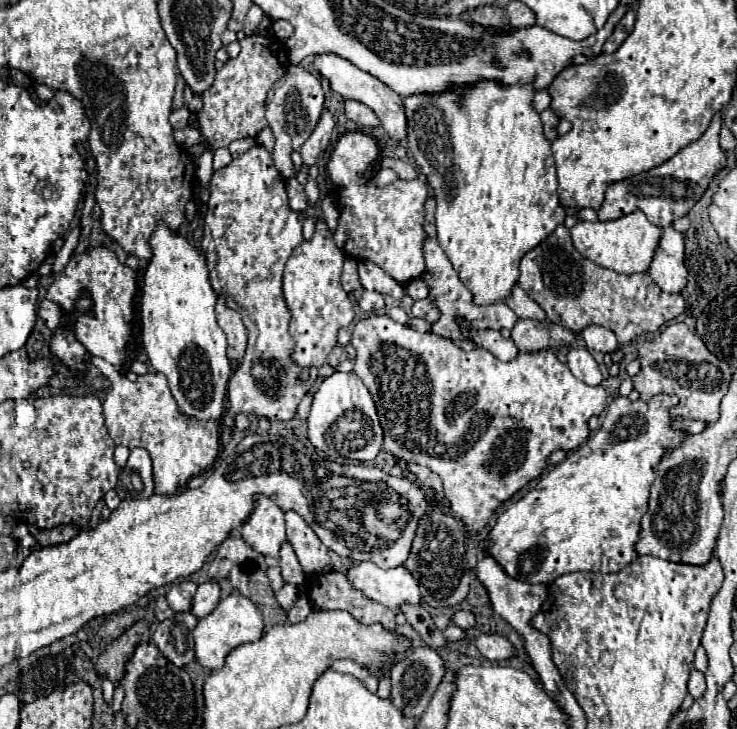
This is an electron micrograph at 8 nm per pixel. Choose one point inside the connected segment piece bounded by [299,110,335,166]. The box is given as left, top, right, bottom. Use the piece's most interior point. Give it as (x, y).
(314, 148)

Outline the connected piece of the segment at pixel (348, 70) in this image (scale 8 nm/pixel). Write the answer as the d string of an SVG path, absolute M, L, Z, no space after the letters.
M317 54L313 60L313 68L327 78L329 86L333 92L341 94L345 100L357 100L363 102L365 106L369 106L377 118L381 120L381 126L385 128L385 132L393 138L393 140L403 140L407 136L407 122L405 122L405 112L403 112L403 100L397 92L393 92L389 86L385 86L381 80L377 80L375 76L359 70L355 64L351 64L349 60L337 56L337 54Z

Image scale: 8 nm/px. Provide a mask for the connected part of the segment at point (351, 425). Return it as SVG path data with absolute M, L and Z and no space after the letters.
M335 372L333 376L325 378L315 392L309 412L309 440L331 460L351 458L369 462L375 460L375 456L381 452L383 430L377 418L375 402L365 384L353 372Z

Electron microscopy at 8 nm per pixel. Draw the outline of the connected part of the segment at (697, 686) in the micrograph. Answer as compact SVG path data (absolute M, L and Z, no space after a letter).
M693 670L689 676L689 682L687 682L687 688L689 688L689 694L693 698L701 698L705 692L705 676L701 672Z

